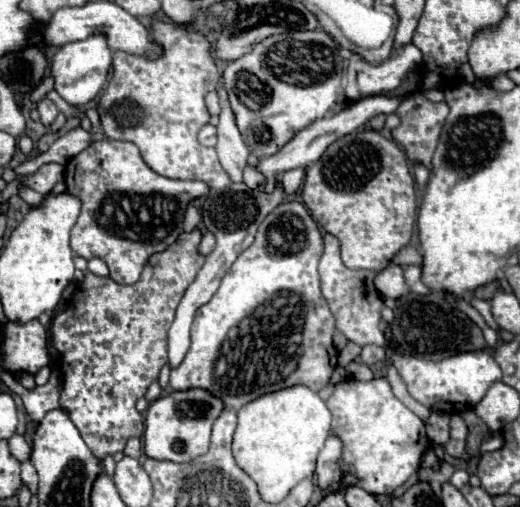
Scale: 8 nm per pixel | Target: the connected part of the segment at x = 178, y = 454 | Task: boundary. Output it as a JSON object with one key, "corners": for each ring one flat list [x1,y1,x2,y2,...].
{"corners":[[200,388,184,392,168,392,150,404,146,410,146,432,144,432,144,452,154,460,168,460,186,464,208,452,212,424,222,412,224,404,220,398,204,392]]}

